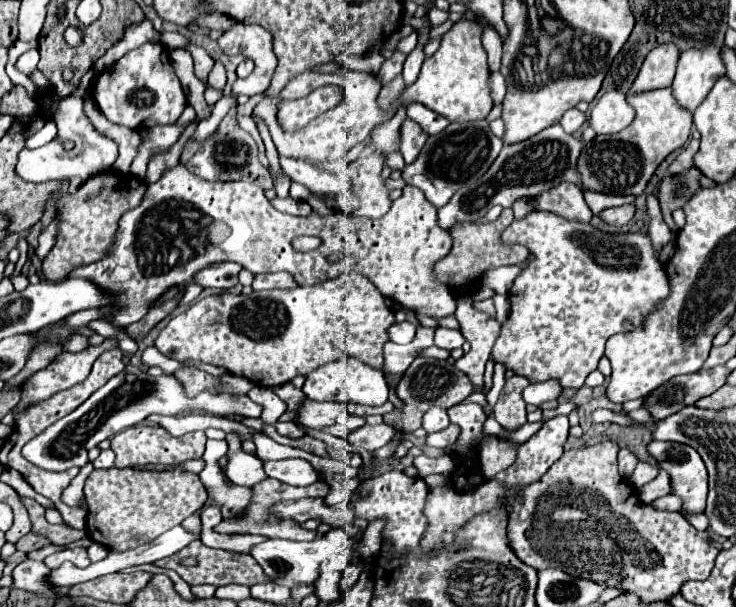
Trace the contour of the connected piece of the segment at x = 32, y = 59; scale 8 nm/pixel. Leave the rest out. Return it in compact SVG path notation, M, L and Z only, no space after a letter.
M30 50L30 52L22 54L16 62L18 70L24 72L24 74L30 74L32 70L36 70L36 64L38 64L38 50Z

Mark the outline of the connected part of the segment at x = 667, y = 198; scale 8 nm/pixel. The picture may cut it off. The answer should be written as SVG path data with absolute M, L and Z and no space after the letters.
M690 168L690 172L676 178L670 178L670 176L664 178L660 186L660 208L668 228L674 226L672 212L676 208L682 208L690 200L690 196L700 188L698 180L700 180L700 172L696 172L696 168Z

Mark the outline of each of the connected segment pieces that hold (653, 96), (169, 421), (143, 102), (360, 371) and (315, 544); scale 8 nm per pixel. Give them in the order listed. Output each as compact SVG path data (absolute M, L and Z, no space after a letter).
M658 88L628 96L630 106L636 110L634 122L612 136L596 136L584 144L578 172L584 182L584 190L596 190L606 194L642 194L658 164L674 150L682 148L690 138L692 112L680 108L672 88Z
M186 414L186 416L148 416L148 422L160 424L166 428L172 436L184 436L194 430L208 430L208 428L220 428L226 434L234 432L240 436L240 442L252 440L252 436L258 430L246 428L240 422L232 418L222 418L222 416L212 416L212 414Z
M152 42L124 54L112 70L106 70L98 78L94 86L94 102L112 124L122 124L134 130L174 124L186 108L186 96L170 64L168 50L162 44Z
M342 358L342 360L334 360L318 366L306 376L302 390L310 400L316 400L316 402L332 400L332 402L344 402L344 404L354 402L364 406L380 406L388 400L388 384L384 380L384 372L368 364L362 364L358 358Z
M330 530L324 536L312 540L312 542L290 542L282 538L272 538L264 544L258 544L252 548L252 558L262 566L264 574L280 586L286 588L296 588L296 586L310 586L318 580L318 568L326 554L332 550L332 546L340 544L342 540L342 530Z

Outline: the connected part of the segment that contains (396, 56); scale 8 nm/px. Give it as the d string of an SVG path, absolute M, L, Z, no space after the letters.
M394 52L392 58L388 58L388 60L382 64L382 68L380 68L380 72L378 72L382 84L388 84L394 76L398 76L398 74L402 72L402 64L404 64L404 60L406 60L406 54L402 54L402 52Z

